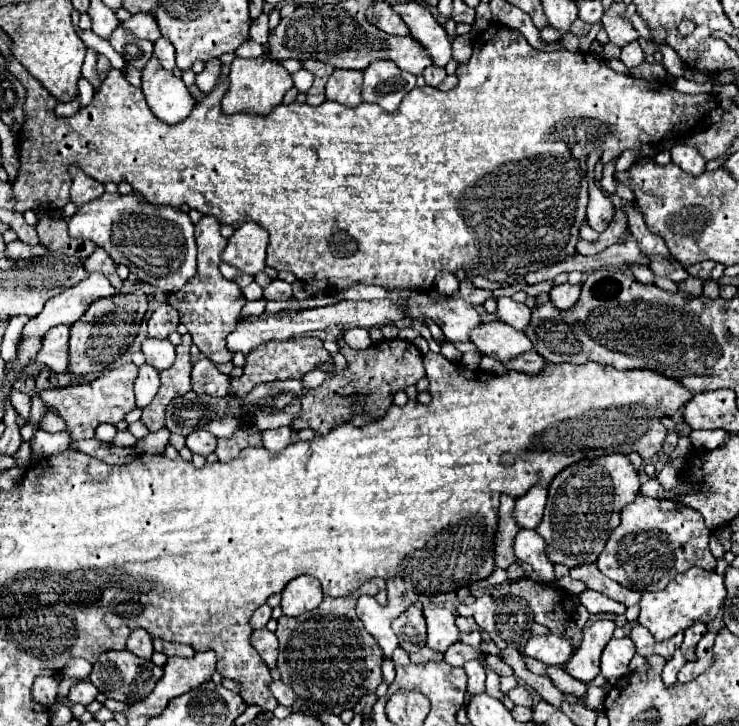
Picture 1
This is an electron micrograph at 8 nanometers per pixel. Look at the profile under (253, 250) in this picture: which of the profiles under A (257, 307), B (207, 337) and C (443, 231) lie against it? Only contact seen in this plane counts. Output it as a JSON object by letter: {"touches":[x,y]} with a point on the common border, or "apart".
{"A":"apart","B":{"touches":[223,250]},"C":{"touches":[264,230]}}

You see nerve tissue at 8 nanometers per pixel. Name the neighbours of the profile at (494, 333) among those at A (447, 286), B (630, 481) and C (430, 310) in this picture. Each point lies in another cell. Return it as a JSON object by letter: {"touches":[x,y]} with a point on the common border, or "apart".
{"A":"apart","B":"apart","C":{"touches":[471,330]}}

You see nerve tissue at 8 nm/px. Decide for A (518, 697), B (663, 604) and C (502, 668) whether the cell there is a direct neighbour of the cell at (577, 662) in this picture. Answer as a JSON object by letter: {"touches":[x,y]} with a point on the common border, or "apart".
{"A":"apart","B":"apart","C":"apart"}

